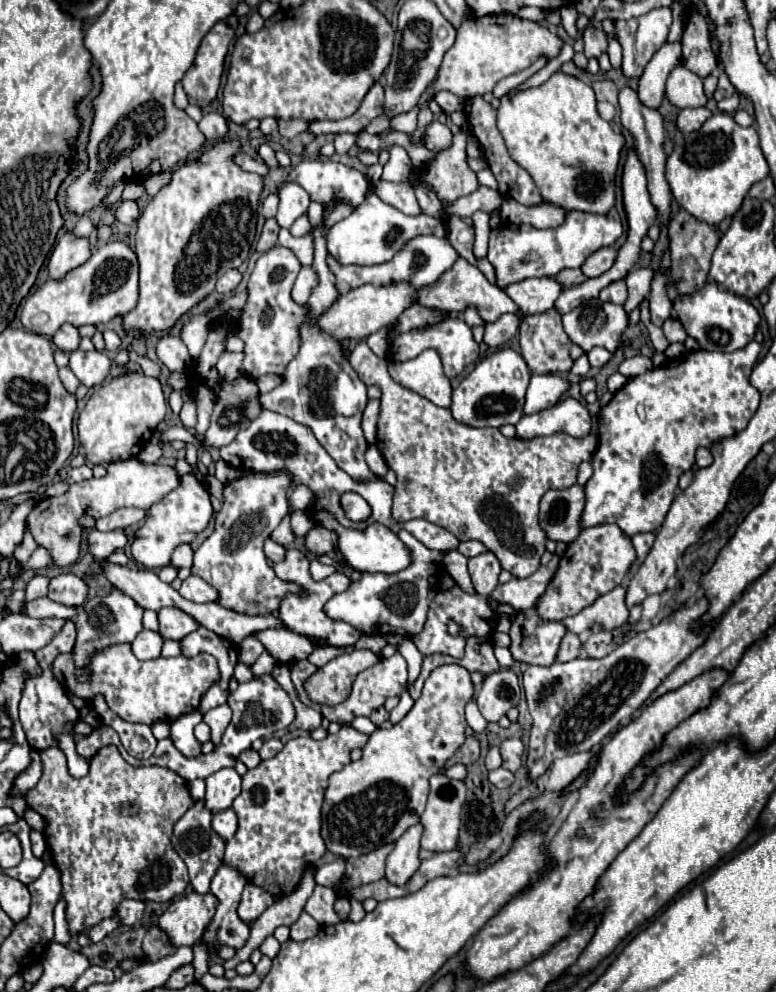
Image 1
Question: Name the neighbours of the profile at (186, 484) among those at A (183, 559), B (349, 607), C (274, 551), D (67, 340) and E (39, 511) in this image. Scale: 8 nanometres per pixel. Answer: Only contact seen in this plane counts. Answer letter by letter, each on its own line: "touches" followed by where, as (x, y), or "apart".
A: touches (173, 550)
B: apart
C: apart
D: apart
E: touches (167, 494)

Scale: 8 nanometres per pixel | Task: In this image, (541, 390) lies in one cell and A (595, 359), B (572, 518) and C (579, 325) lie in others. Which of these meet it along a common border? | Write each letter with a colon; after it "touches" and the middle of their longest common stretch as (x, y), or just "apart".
A: apart
B: apart
C: apart

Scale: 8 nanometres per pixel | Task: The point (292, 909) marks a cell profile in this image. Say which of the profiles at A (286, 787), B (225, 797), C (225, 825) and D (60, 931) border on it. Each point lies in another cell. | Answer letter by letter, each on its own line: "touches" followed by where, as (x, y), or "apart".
A: touches (297, 886)
B: apart
C: apart
D: apart

